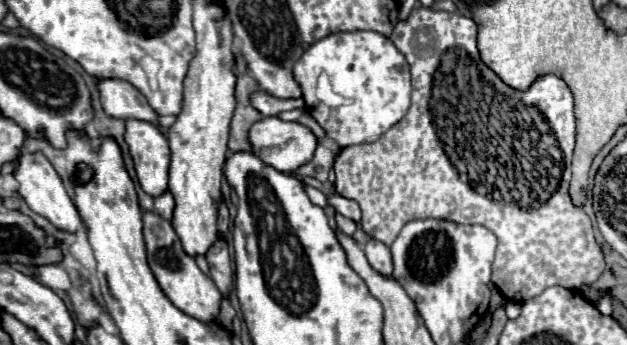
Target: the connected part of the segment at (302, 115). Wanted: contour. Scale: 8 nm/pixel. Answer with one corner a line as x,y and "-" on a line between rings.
302,108
302,110
288,110
288,112
280,112
278,114
282,120
292,120
292,122
298,122
298,124
304,124
316,138
318,138
318,142
322,142
324,140
324,130
320,128
320,124
312,118
312,114
306,110
306,108

